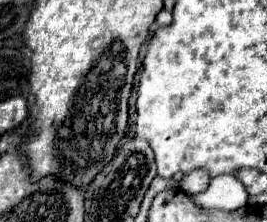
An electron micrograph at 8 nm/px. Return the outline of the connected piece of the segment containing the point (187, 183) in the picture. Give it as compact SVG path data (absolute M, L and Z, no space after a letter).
M190 171L182 177L180 181L182 185L182 191L186 193L200 193L200 191L206 191L208 185L210 185L210 175L206 175L206 171Z

